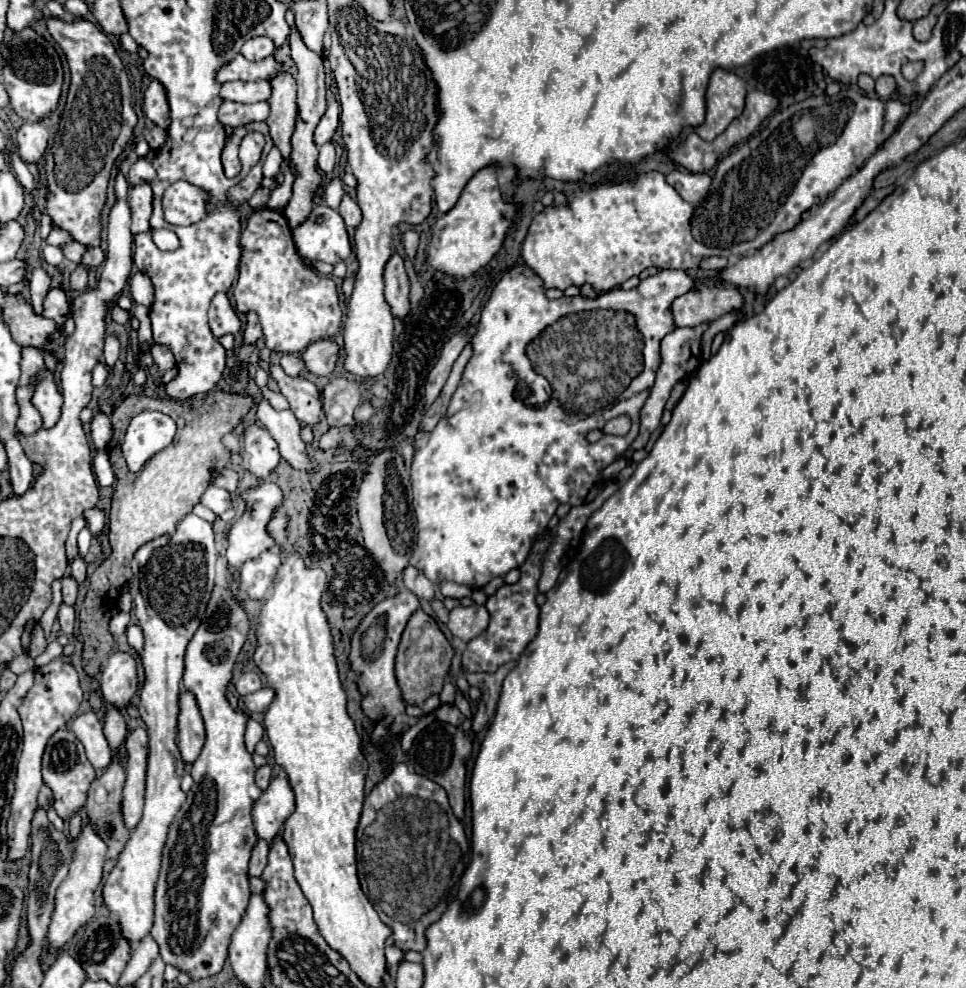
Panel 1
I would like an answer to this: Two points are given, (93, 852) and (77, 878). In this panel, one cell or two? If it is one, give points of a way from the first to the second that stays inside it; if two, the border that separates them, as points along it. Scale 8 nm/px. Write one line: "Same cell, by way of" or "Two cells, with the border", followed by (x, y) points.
Same cell, by way of (80, 866)

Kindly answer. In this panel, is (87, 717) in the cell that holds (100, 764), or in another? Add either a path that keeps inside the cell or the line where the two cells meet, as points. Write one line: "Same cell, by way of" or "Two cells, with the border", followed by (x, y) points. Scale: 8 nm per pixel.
Same cell, by way of (83, 725)

